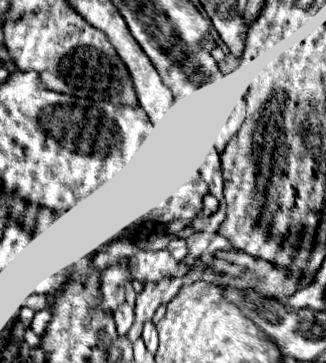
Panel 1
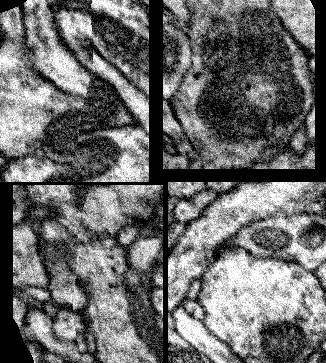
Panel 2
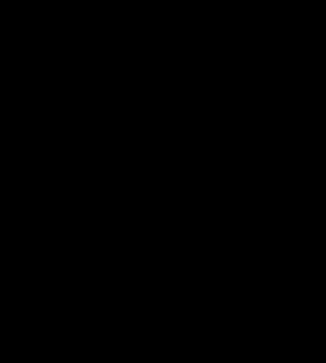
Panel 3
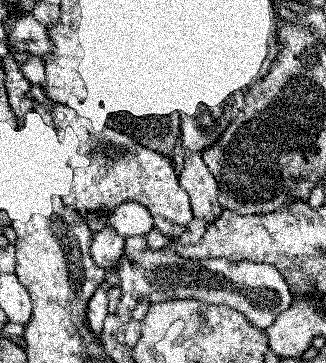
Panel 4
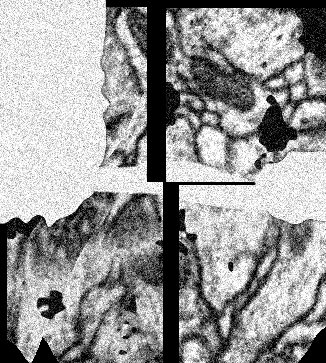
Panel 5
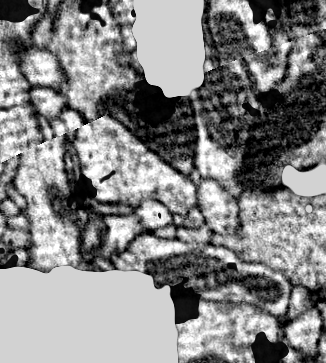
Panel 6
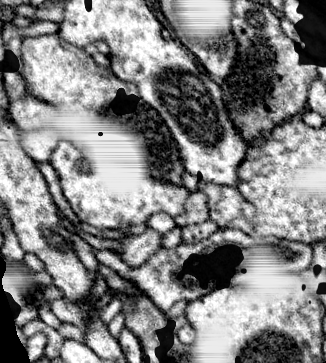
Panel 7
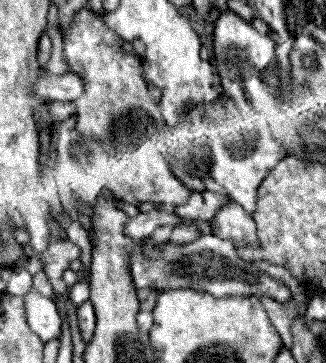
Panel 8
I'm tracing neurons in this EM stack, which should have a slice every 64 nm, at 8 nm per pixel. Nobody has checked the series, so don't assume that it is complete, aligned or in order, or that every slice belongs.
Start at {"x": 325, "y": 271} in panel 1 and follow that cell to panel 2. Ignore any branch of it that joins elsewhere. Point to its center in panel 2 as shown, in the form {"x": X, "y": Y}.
{"x": 298, "y": 145}

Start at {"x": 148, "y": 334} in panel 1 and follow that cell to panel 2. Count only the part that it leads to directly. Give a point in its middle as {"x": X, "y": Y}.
{"x": 196, "y": 310}

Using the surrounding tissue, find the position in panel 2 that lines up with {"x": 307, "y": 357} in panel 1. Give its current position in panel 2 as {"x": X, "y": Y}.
{"x": 325, "y": 261}

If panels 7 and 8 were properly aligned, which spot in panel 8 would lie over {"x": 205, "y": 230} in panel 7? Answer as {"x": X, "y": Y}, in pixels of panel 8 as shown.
{"x": 200, "y": 231}

